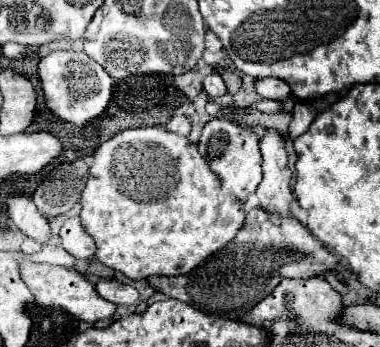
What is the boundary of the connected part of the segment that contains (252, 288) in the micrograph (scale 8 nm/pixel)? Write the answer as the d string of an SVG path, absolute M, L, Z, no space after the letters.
M261 208L247 212L235 238L199 268L181 276L151 276L149 284L169 298L181 300L207 314L243 318L259 304L283 278L309 278L335 270L337 258L295 218L271 216Z

